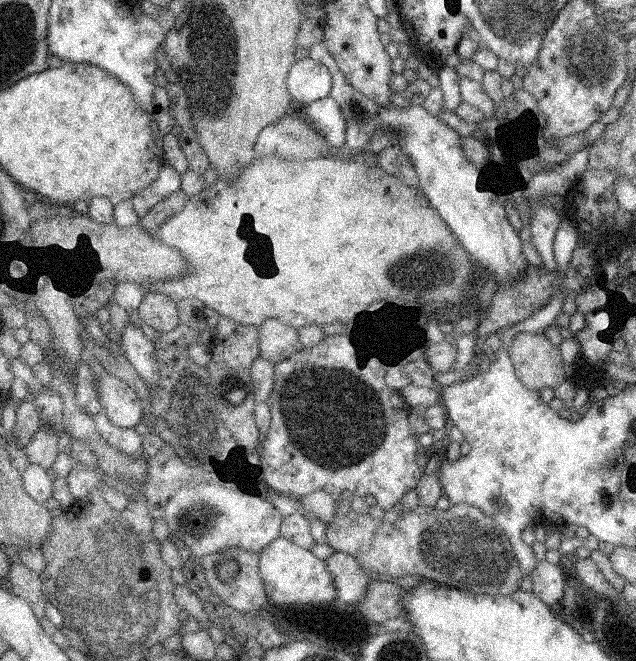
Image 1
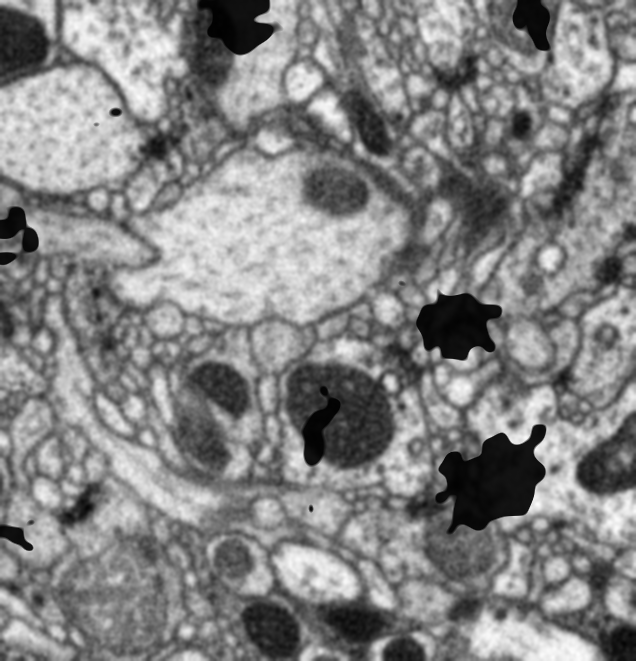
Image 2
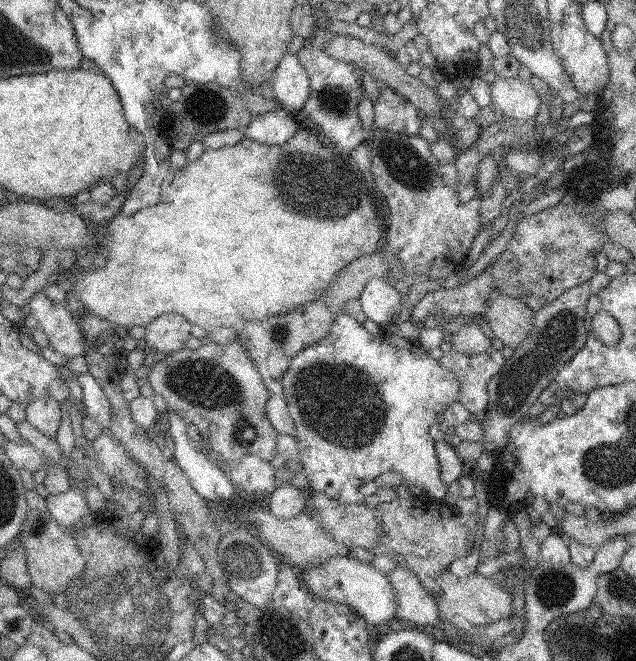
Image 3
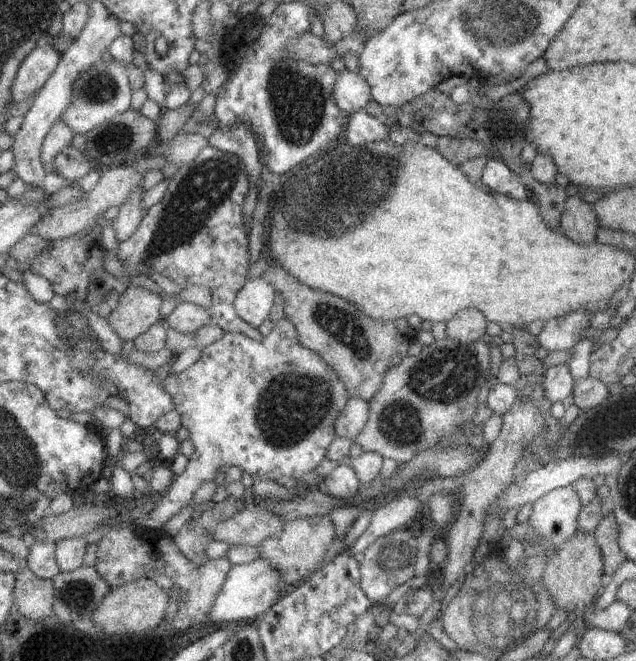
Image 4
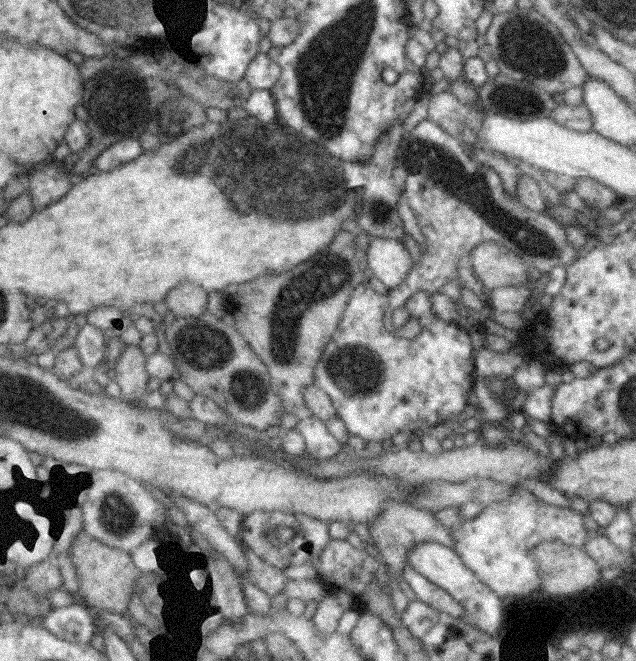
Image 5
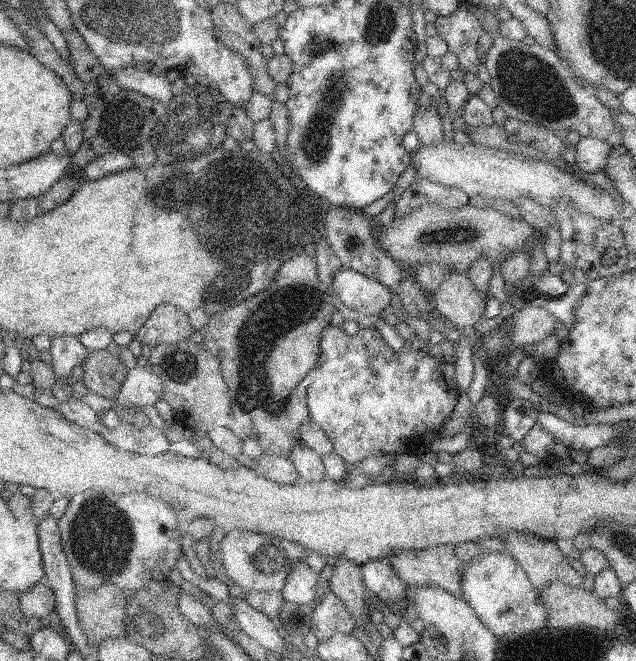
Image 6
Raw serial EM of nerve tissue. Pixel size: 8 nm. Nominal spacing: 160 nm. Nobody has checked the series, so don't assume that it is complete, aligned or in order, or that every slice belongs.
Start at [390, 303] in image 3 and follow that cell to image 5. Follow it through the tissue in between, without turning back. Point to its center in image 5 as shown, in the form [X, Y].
[389, 262]

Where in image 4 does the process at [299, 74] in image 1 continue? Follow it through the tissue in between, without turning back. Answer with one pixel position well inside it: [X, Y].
[352, 93]

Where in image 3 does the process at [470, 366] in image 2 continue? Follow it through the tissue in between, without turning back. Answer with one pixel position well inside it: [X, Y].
[473, 340]

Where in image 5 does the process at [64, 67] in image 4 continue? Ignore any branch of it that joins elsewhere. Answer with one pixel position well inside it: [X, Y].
[611, 118]

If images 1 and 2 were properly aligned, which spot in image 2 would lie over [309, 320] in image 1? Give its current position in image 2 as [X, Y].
[309, 320]

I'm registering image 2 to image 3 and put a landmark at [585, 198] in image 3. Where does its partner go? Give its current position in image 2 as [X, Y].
[589, 204]

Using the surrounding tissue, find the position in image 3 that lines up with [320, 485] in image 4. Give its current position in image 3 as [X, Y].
[319, 491]

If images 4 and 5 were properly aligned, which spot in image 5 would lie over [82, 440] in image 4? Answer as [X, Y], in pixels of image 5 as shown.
[574, 399]

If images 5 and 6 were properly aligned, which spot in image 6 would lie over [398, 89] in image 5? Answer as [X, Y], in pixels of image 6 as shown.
[400, 123]

